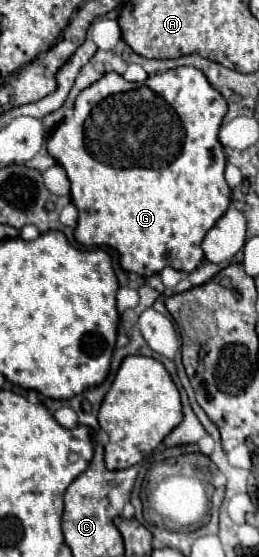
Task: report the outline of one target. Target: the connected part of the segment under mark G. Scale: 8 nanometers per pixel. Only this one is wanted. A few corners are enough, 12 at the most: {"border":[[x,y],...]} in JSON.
{"border":[[194,67],[106,73],[58,123],[76,241],[192,273],[230,187]]}

